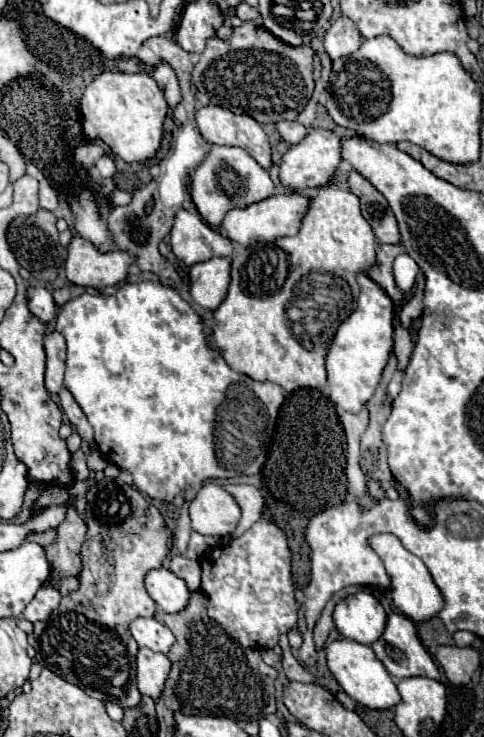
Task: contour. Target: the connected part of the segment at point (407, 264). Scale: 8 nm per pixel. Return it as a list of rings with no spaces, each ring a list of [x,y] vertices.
[[[402,254],[394,260],[394,278],[396,278],[396,284],[400,290],[408,292],[414,282],[416,282],[416,274],[418,274],[418,264],[408,256],[408,254]]]

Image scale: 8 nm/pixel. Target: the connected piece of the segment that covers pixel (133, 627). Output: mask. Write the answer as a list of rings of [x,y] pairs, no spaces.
[[[136,618],[130,624],[130,632],[138,646],[150,648],[158,654],[168,654],[170,646],[174,644],[174,634],[164,624],[160,624],[156,618]]]

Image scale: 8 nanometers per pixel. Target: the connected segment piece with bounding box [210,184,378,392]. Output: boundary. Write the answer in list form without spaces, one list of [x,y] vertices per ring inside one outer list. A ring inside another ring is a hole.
[[[330,184],[328,188],[320,188],[316,190],[316,194],[312,196],[310,202],[310,210],[302,220],[302,228],[296,236],[292,238],[278,238],[274,242],[260,242],[260,244],[252,244],[240,252],[236,252],[232,256],[232,282],[230,282],[230,290],[224,298],[224,302],[216,308],[214,318],[216,318],[216,328],[210,334],[210,344],[214,348],[218,348],[224,356],[224,360],[238,372],[250,376],[252,380],[270,380],[280,384],[286,392],[294,392],[296,388],[316,388],[320,392],[326,390],[326,354],[328,354],[328,346],[332,344],[332,338],[340,326],[340,322],[344,322],[344,318],[348,318],[348,314],[352,314],[352,310],[356,310],[356,298],[360,294],[360,286],[356,282],[358,274],[366,274],[372,266],[376,266],[376,246],[378,240],[370,228],[370,224],[362,218],[360,212],[360,200],[350,192],[350,190],[342,190],[336,184]]]

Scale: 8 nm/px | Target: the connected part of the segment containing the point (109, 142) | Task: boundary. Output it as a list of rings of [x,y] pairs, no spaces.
[[[104,70],[94,78],[80,100],[82,116],[86,116],[86,136],[92,142],[100,142],[108,154],[116,154],[126,162],[144,162],[156,156],[162,138],[164,118],[170,108],[162,90],[156,86],[150,74],[124,74]]]

